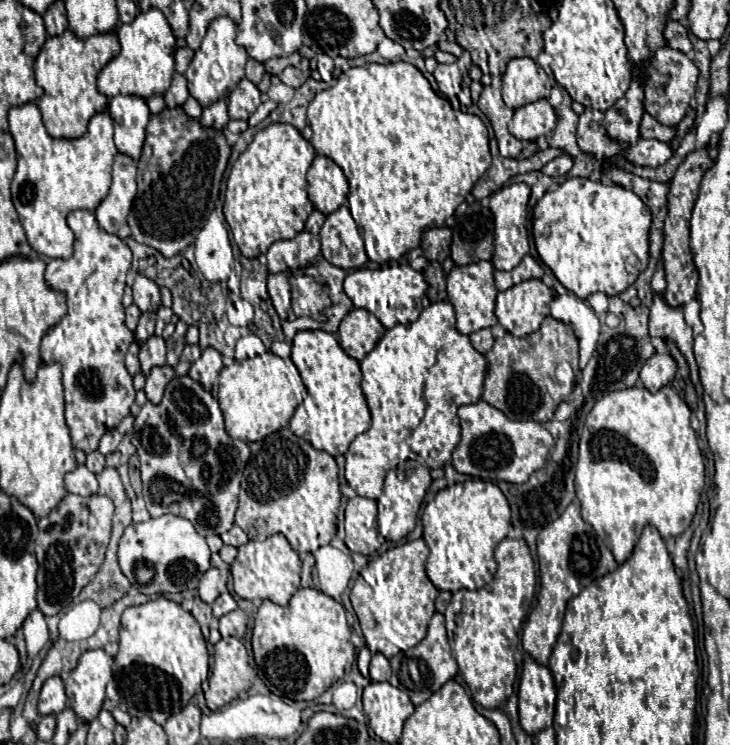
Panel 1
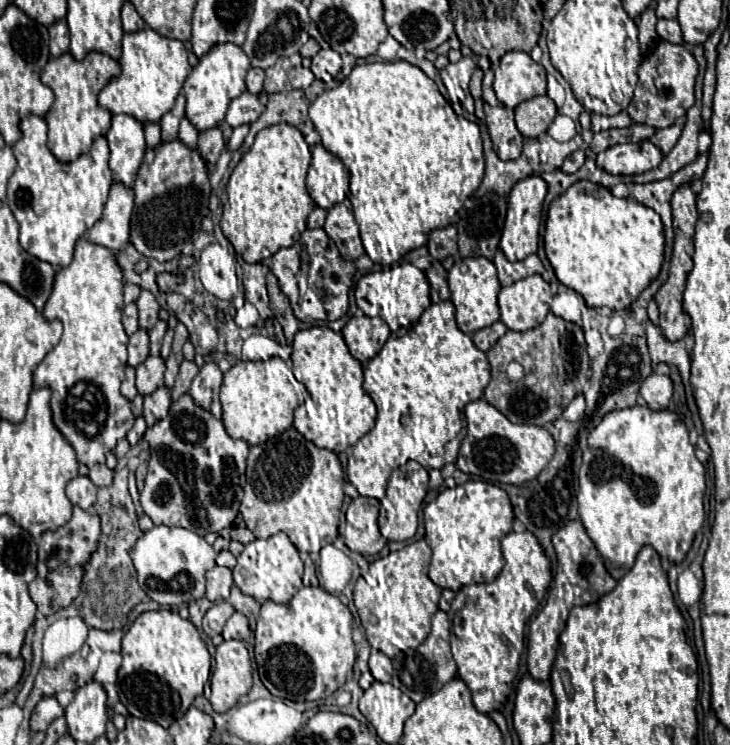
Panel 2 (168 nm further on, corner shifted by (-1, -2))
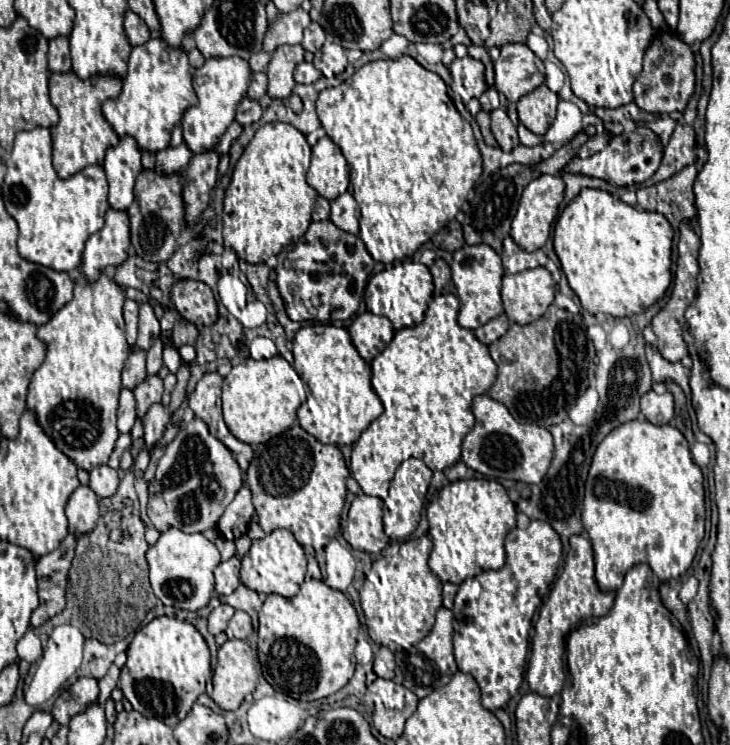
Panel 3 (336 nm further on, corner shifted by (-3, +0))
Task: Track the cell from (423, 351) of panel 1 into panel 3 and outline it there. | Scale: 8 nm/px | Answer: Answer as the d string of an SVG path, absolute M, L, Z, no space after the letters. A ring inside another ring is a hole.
M455 295L435 297L425 311L425 319L413 327L397 331L385 351L381 351L371 361L371 383L385 411L361 433L357 443L353 443L351 475L365 495L385 499L395 469L409 457L421 459L431 471L443 471L461 459L461 441L475 423L475 417L471 413L471 401L477 395L489 393L497 375L497 365L493 363L487 345L479 343L473 331L463 329L457 323L457 313L459 299Z

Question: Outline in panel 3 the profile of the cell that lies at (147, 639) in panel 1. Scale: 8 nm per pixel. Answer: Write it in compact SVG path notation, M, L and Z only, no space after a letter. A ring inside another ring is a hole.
M163 615L155 617L135 633L127 649L127 663L121 669L119 687L125 699L143 717L155 717L173 727L185 719L197 697L205 693L209 677L209 647L201 633L187 621Z

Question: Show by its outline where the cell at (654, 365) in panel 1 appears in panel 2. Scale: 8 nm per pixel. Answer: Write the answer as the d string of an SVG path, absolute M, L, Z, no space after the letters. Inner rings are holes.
M655 373L647 377L639 389L639 395L647 403L647 407L653 411L667 409L671 401L671 393L673 393L671 379L667 375L655 375Z

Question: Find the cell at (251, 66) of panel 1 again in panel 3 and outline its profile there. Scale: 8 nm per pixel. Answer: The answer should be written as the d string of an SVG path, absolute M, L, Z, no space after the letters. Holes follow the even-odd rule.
M253 73L251 85L247 89L247 97L261 99L267 93L267 75L265 73Z

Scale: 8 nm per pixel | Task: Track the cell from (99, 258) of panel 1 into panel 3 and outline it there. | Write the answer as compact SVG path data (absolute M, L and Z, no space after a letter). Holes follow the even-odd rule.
M103 271L103 275L99 275L99 279L97 279L95 283L87 283L87 281L85 281L85 275L83 275L83 277L79 277L79 279L75 281L75 295L73 295L73 299L71 299L67 305L63 305L63 307L61 307L45 325L41 325L39 331L37 331L37 337L43 339L43 341L47 343L47 355L45 355L43 365L33 373L33 379L31 379L31 383L29 383L27 409L31 409L31 411L37 415L39 425L41 425L41 427L45 429L45 433L53 439L53 443L55 443L69 459L73 459L77 467L81 467L81 469L85 469L85 471L91 471L91 469L97 467L97 465L105 465L105 463L109 461L109 455L113 453L115 441L117 441L119 435L121 435L119 429L117 429L117 405L119 405L119 391L121 391L121 369L123 369L123 365L125 365L125 361L127 361L127 357L129 357L129 345L127 345L127 341L125 341L123 303L125 303L125 293L123 293L123 289L121 289L113 279L109 279L105 271Z

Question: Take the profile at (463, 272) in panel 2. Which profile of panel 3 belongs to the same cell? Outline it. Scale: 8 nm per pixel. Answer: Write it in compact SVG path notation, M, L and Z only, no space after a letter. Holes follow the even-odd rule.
M465 245L459 251L455 251L451 273L461 303L461 311L459 311L461 327L477 329L479 325L485 325L487 321L503 313L503 303L501 303L503 265L501 265L501 257L489 245Z

